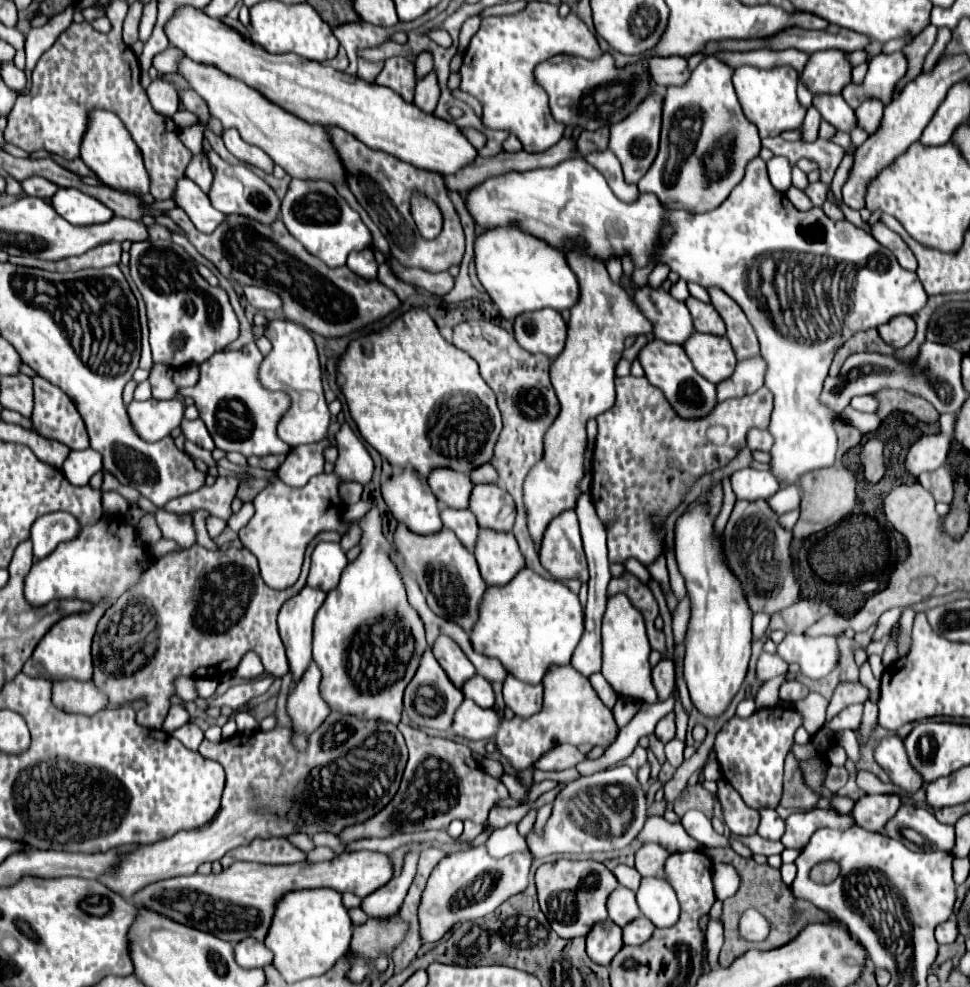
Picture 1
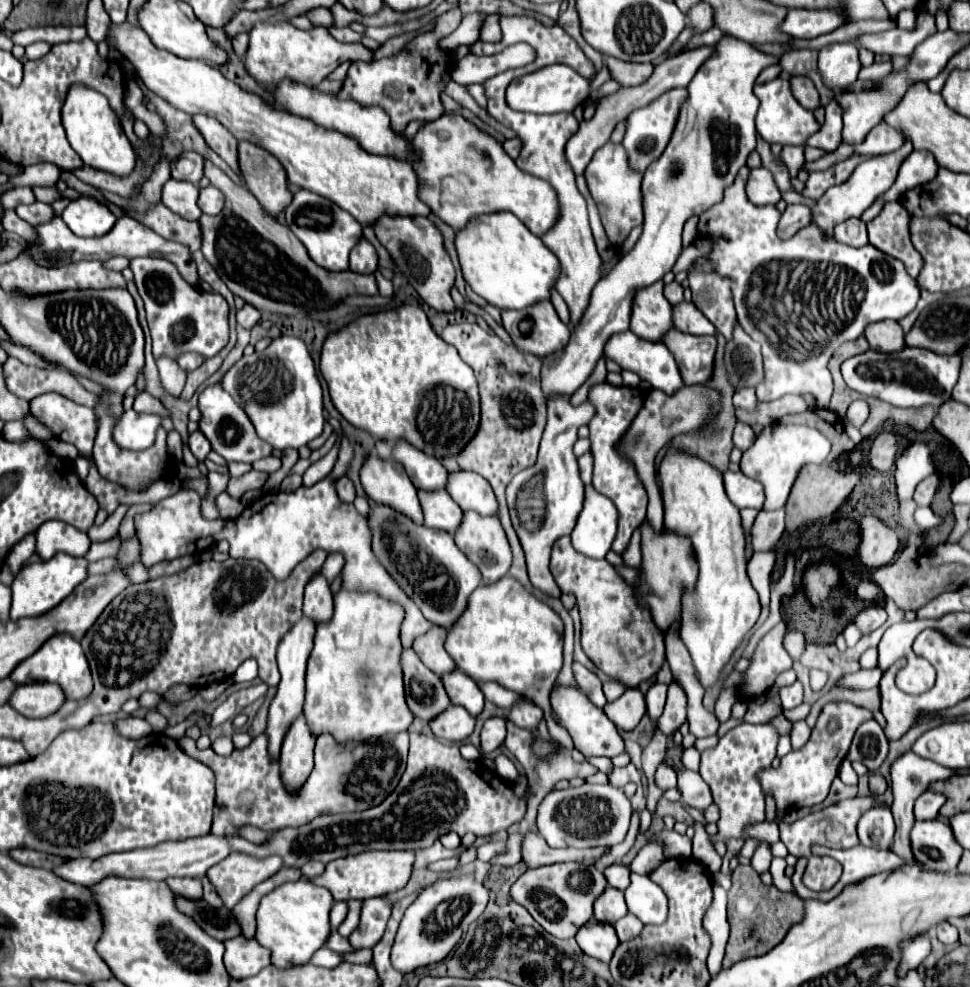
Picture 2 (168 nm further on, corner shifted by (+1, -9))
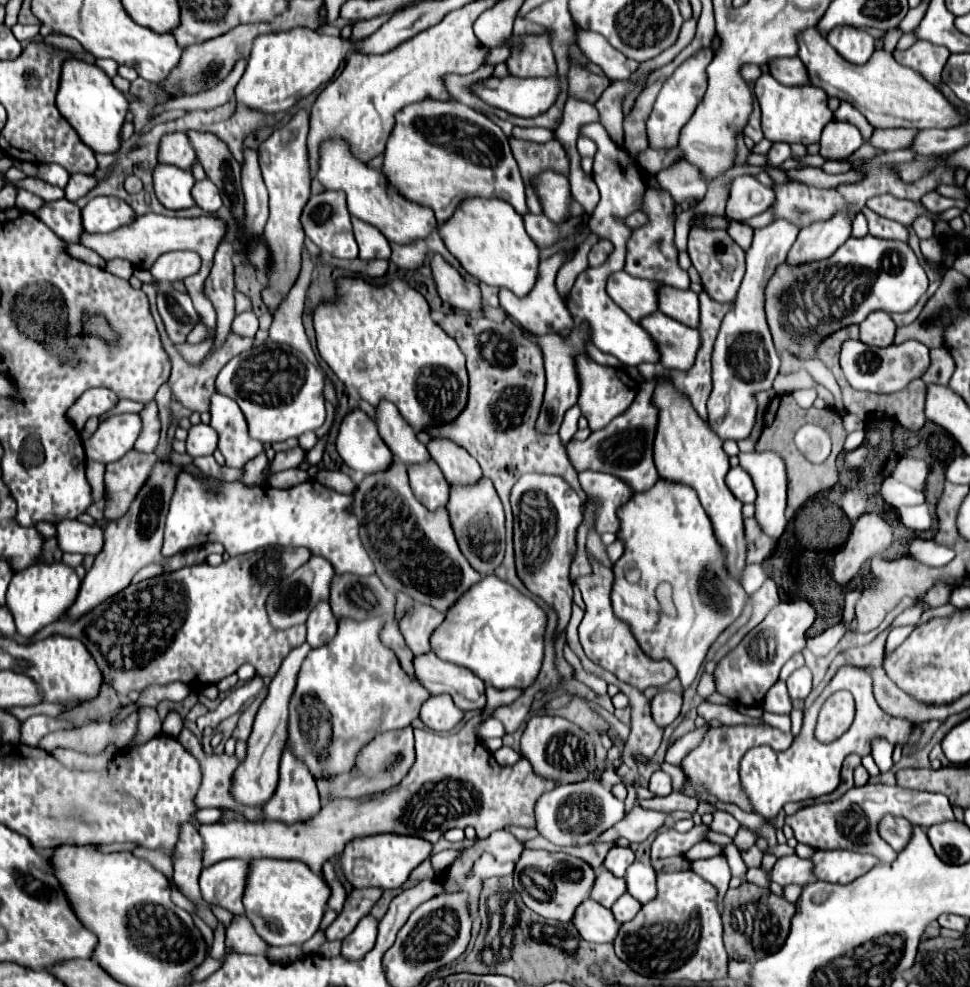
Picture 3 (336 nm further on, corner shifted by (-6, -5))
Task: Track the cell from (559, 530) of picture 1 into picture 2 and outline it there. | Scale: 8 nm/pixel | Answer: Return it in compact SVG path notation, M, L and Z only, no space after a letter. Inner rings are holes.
M560 537L552 547L550 571L560 591L572 593L576 597L576 605L582 617L582 649L598 669L602 669L606 675L614 679L624 681L628 687L636 687L640 681L646 681L648 677L660 671L664 663L664 633L652 621L652 613L648 611L648 607L640 605L634 589L620 577L620 573L606 559L588 559L572 547L570 537Z

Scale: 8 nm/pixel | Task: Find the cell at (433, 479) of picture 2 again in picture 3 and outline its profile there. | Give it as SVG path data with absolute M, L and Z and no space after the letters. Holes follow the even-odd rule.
M381 401L375 407L375 425L381 439L391 449L391 453L403 463L413 465L413 463L423 463L431 459L425 445L417 441L413 427L399 415L393 403Z

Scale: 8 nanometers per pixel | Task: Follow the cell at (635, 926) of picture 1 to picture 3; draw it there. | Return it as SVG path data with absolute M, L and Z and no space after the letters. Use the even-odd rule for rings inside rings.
M625 893L613 903L611 913L617 919L617 923L625 923L627 919L633 919L633 915L639 911L639 907L641 907L641 903L635 897L631 897L629 893Z

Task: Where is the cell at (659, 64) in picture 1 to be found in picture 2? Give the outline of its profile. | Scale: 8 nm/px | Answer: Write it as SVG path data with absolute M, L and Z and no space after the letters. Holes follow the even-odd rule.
M606 57L604 61L606 61L606 65L612 73L612 79L620 81L624 87L642 85L654 73L652 63L628 63L628 61L620 61L620 59L614 59L614 57Z

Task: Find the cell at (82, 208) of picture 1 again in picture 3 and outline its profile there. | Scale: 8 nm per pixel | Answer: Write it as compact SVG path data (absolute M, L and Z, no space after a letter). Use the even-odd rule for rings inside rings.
M95 197L83 207L83 227L87 233L111 233L137 219L135 211L117 197Z

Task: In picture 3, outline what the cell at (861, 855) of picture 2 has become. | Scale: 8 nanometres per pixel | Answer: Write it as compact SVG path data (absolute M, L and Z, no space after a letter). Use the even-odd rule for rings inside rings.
M831 849L831 851L817 851L813 855L815 875L819 881L829 883L849 883L869 871L879 861L873 855L859 855L845 849Z

